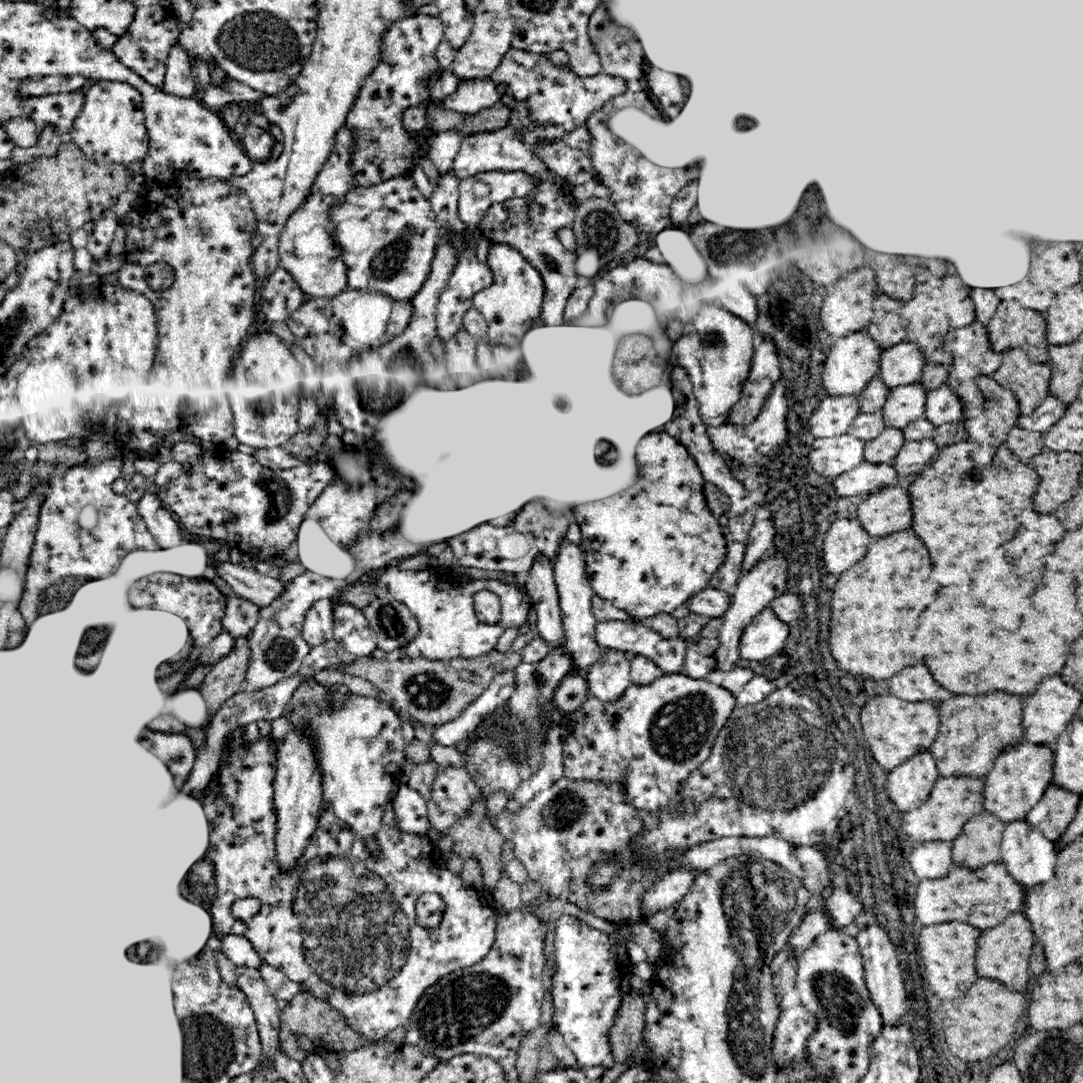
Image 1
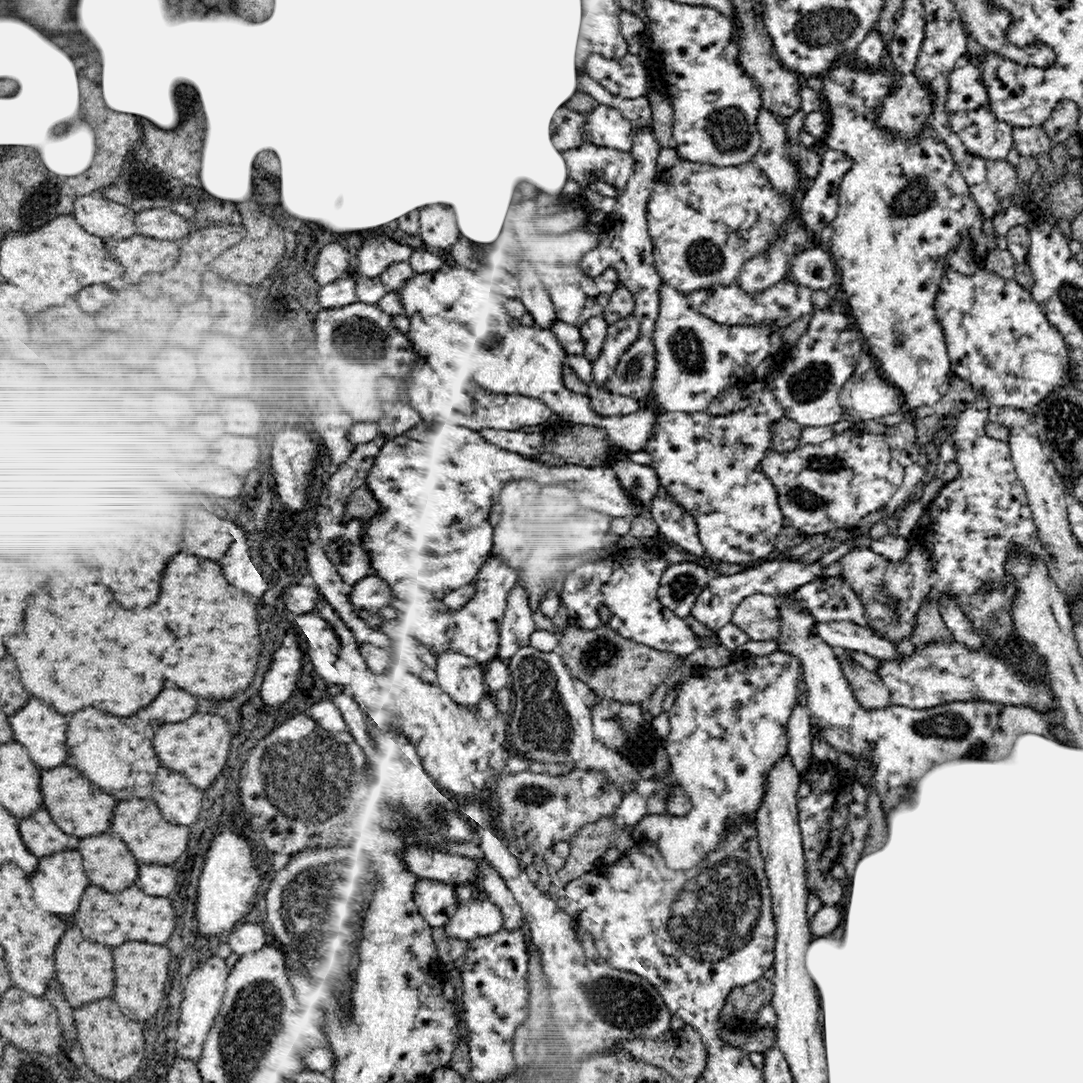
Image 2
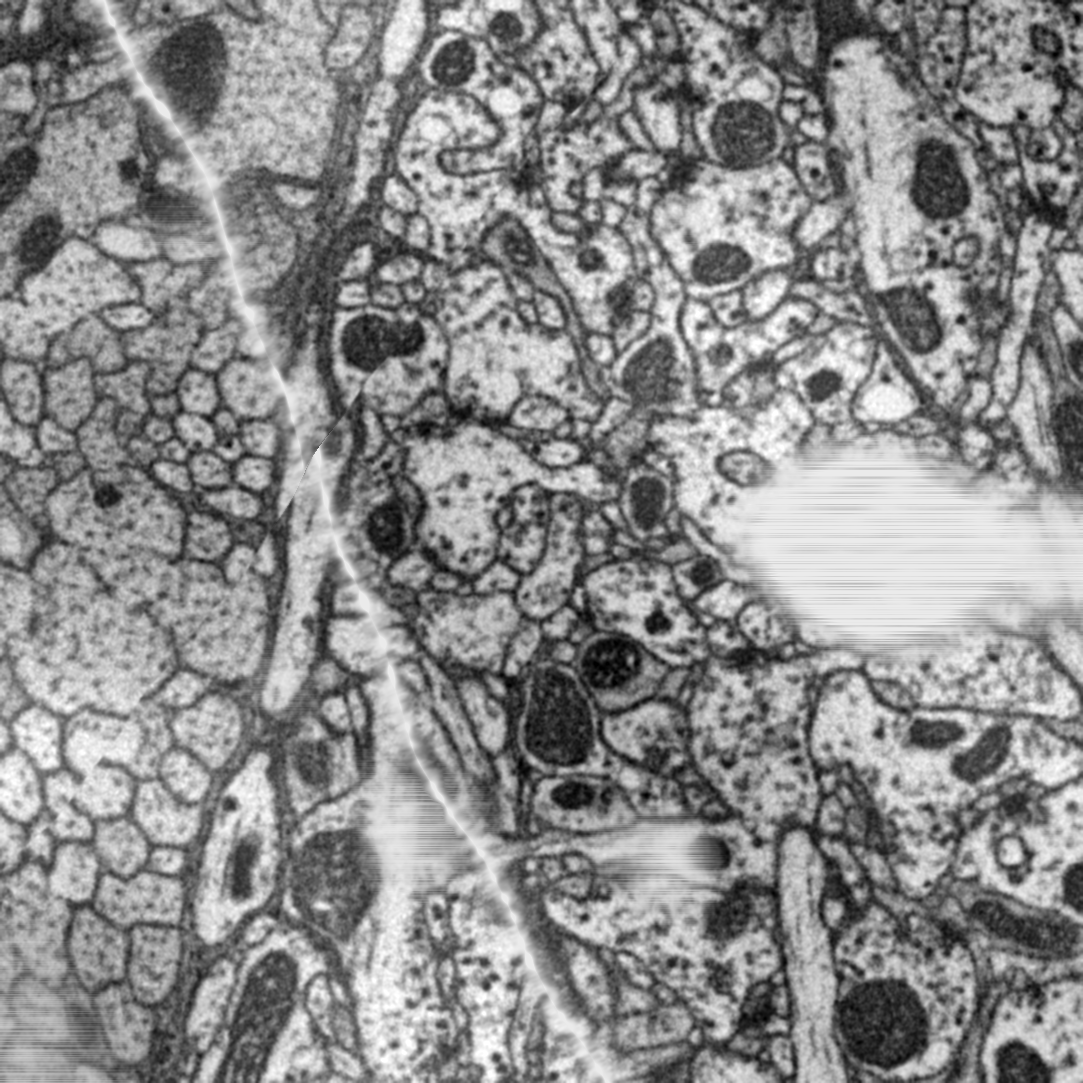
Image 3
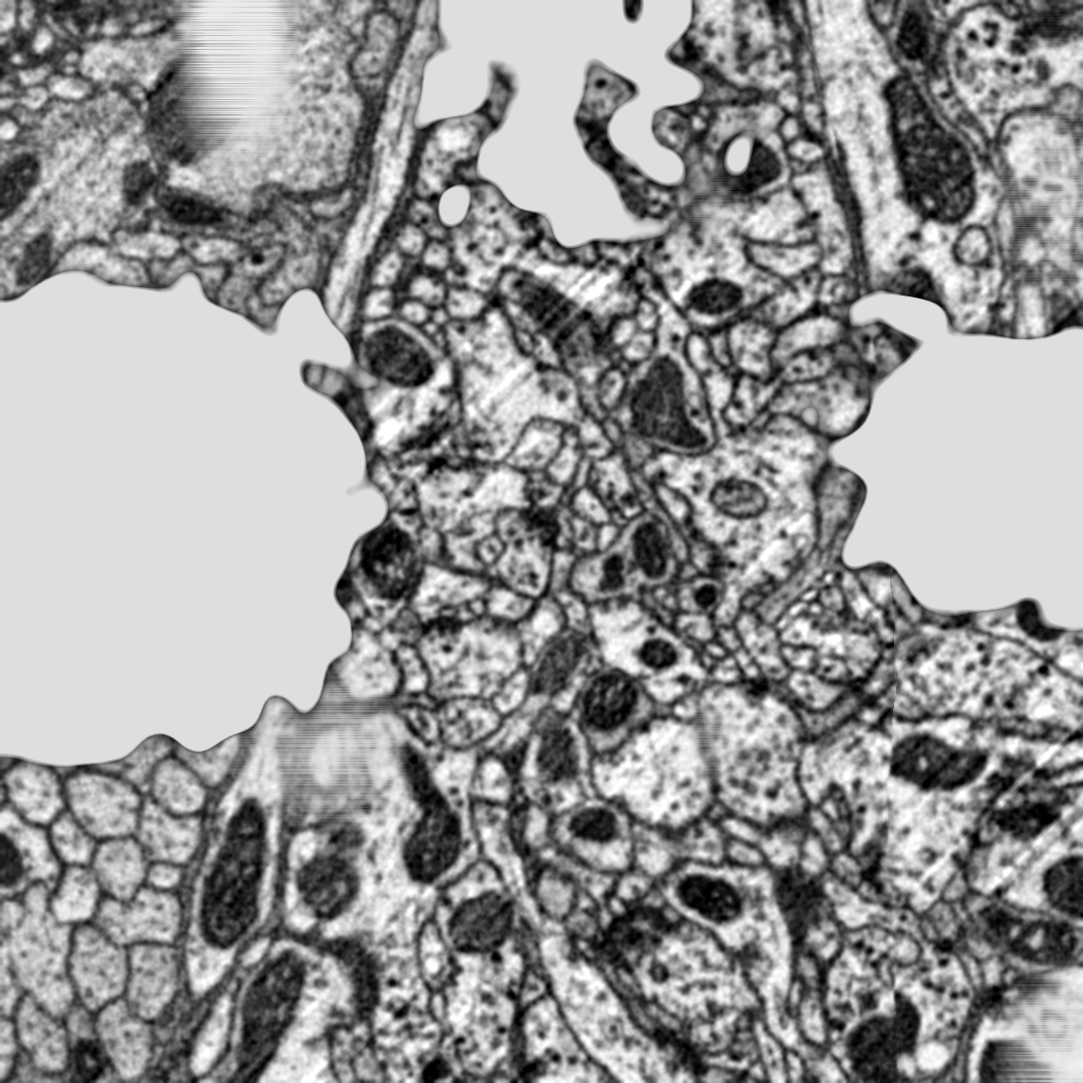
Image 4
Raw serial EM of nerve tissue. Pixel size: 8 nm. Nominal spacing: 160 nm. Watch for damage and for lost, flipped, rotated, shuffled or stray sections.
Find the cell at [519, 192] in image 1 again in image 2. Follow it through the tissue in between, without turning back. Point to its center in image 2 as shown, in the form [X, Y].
[606, 170]

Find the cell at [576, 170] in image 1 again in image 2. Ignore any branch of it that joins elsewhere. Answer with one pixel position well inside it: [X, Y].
[569, 131]

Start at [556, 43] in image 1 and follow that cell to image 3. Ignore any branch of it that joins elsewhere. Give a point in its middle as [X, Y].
[559, 60]

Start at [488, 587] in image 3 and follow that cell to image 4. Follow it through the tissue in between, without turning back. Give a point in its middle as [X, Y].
[502, 603]

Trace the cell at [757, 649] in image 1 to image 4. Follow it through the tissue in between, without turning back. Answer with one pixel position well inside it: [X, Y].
[368, 673]

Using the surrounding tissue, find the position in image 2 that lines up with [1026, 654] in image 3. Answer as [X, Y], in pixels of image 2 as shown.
[1015, 652]

